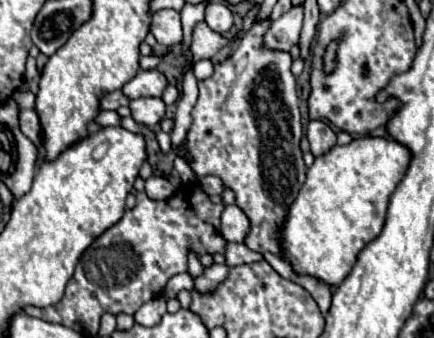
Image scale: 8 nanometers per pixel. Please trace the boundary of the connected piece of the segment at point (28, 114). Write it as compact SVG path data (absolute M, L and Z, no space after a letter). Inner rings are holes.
M21 109L19 121L21 121L21 131L23 131L35 145L41 145L41 141L43 141L43 127L41 127L41 121L39 121L37 111L33 111L33 109Z

